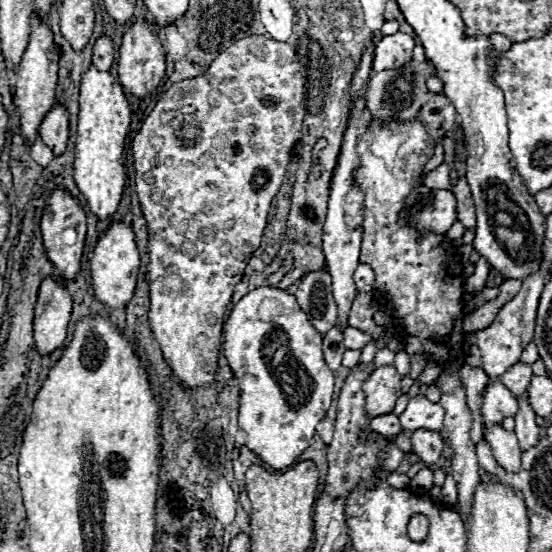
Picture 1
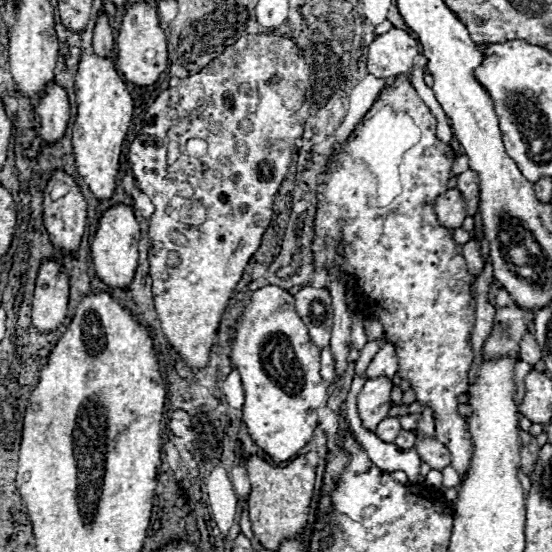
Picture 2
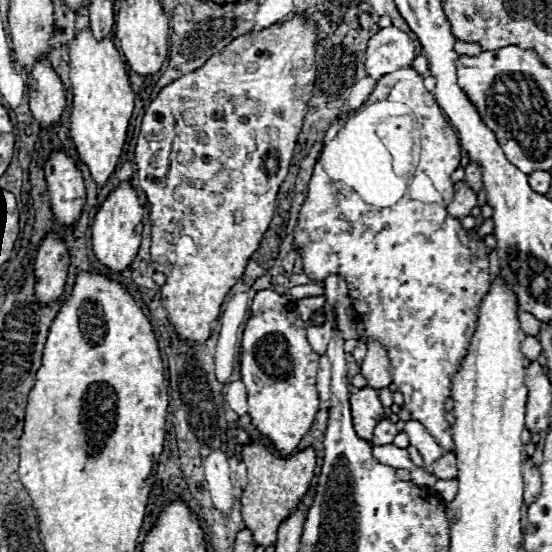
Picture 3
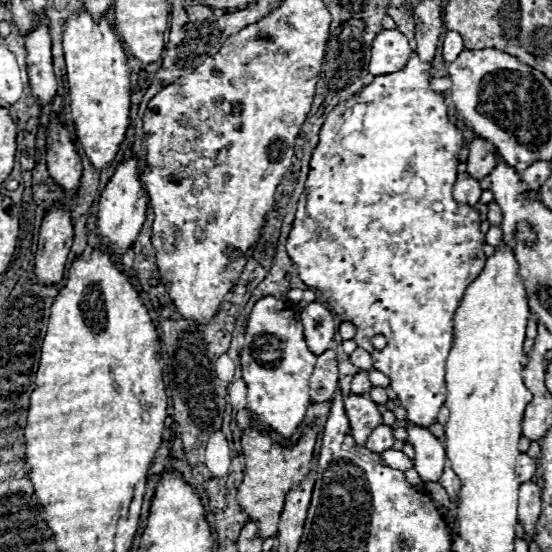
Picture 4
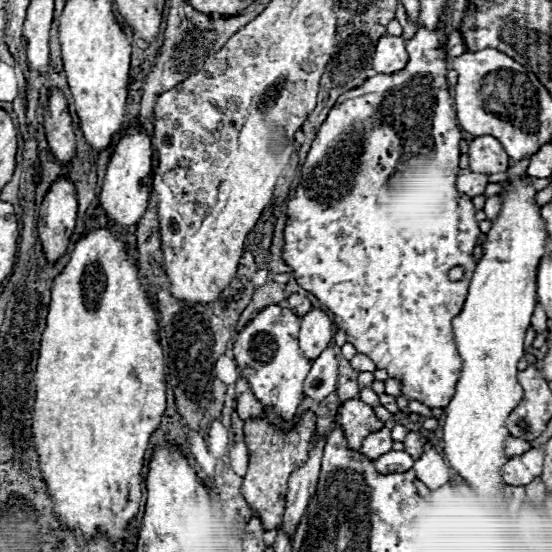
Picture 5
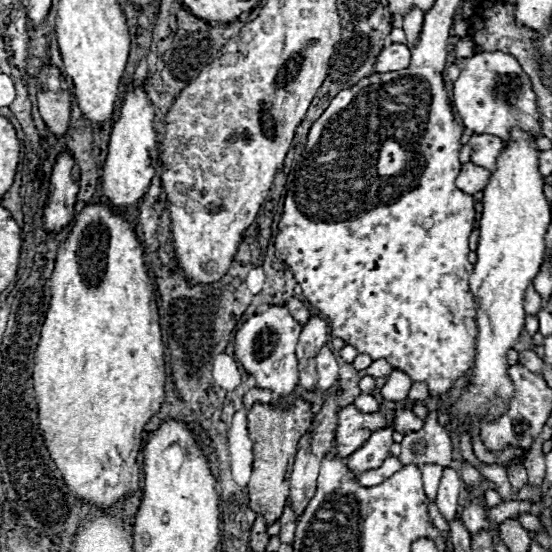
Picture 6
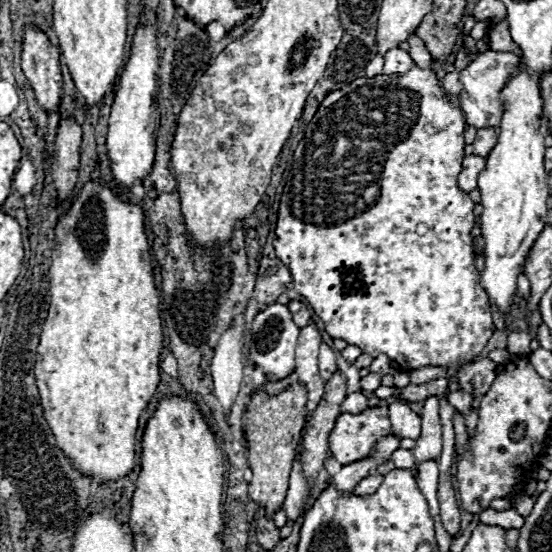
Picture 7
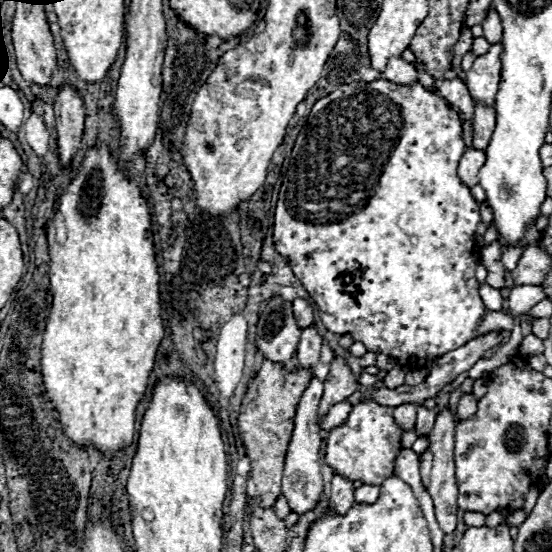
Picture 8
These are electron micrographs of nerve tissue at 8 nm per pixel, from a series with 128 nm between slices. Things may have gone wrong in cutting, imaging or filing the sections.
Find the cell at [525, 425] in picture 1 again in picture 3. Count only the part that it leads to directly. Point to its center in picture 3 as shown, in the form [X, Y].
[532, 477]

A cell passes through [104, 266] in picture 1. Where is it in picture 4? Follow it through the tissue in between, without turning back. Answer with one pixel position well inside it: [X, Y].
[122, 211]

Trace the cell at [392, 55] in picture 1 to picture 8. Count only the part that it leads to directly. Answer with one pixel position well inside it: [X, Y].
[400, 73]

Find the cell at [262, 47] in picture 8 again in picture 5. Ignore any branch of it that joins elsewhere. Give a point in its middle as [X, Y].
[222, 138]

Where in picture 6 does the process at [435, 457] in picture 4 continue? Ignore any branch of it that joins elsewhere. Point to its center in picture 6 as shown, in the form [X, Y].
[432, 474]

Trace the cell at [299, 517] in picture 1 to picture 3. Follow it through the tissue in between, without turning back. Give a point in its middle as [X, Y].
[276, 485]

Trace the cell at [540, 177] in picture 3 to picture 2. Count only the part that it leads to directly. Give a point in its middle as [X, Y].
[543, 187]

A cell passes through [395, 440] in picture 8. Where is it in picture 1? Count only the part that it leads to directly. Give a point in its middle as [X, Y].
[382, 390]

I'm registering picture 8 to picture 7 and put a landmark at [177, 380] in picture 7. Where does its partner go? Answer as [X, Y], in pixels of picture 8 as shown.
[177, 380]

